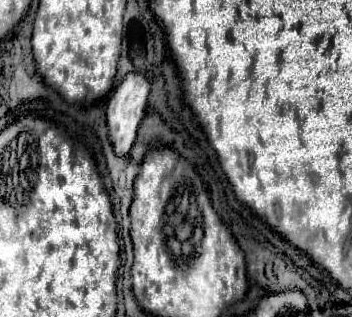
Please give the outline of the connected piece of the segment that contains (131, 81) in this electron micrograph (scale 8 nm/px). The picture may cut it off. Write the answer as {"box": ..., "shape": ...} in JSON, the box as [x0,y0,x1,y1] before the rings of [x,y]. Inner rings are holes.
{"box":[107,74,149,156],"shape":[[[127,74],[107,100],[109,140],[117,156],[129,156],[137,128],[147,110],[149,80],[143,74]]]}

